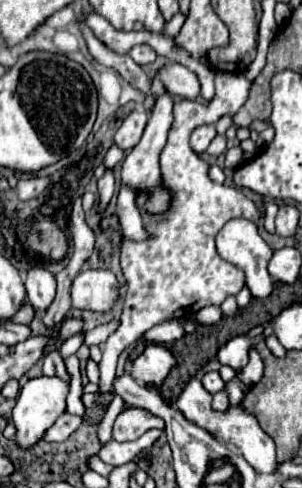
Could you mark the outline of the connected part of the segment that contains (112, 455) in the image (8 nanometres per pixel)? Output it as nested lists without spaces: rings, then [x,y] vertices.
[[[151,429],[147,430],[141,438],[133,440],[133,442],[115,442],[115,440],[109,440],[109,442],[101,448],[99,458],[101,458],[103,462],[111,464],[111,466],[123,466],[123,464],[127,464],[135,454],[139,454],[139,452],[145,450],[145,448],[149,448],[163,433],[163,430]]]

